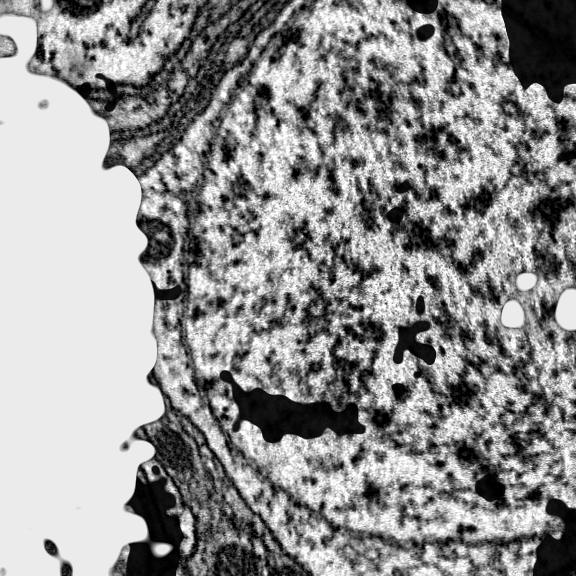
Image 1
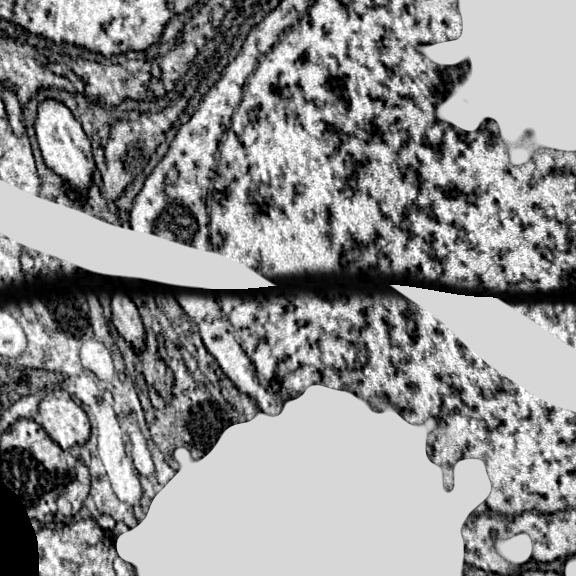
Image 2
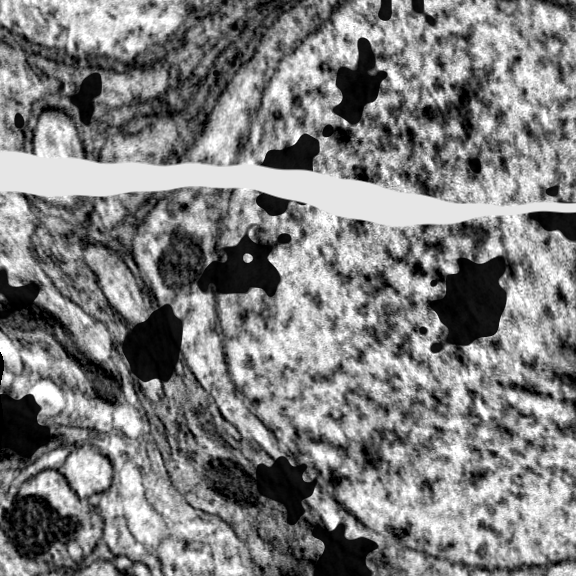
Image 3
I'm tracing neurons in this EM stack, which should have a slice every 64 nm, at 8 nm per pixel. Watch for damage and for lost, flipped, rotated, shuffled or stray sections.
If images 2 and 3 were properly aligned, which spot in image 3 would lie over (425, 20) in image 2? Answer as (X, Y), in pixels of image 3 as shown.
(446, 36)

